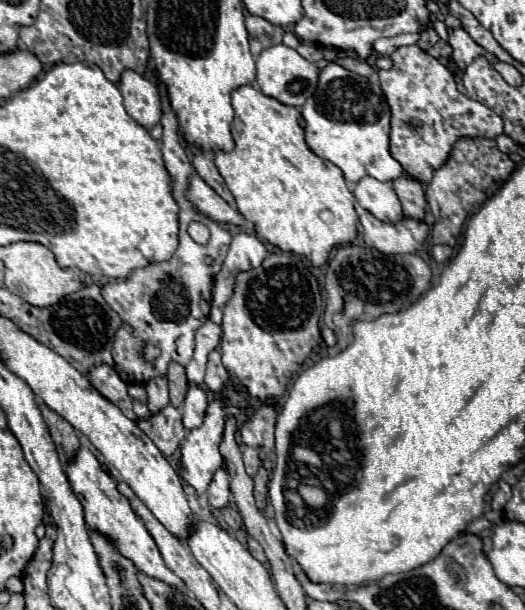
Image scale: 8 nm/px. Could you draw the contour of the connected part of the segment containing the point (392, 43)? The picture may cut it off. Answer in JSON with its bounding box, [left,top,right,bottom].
[374,33,418,55]

